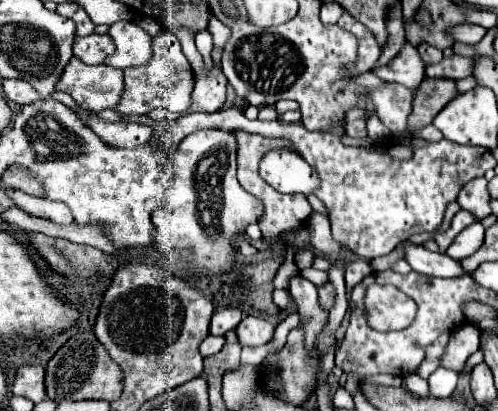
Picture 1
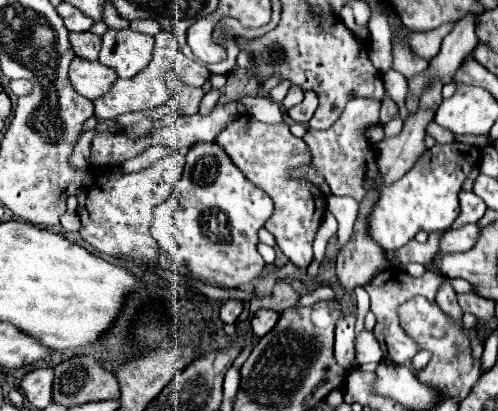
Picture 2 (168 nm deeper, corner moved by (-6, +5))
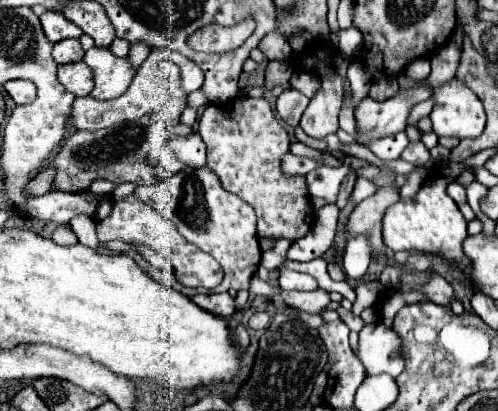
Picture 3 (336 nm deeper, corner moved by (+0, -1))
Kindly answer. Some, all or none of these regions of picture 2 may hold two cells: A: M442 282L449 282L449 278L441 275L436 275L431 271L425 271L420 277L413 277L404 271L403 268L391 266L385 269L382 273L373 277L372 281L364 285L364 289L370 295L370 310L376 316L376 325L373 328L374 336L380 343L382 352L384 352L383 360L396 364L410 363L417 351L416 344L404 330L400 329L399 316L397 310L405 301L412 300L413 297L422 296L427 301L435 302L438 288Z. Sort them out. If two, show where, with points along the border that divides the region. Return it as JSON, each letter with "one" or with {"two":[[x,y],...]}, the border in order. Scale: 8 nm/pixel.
{"A":"one"}

